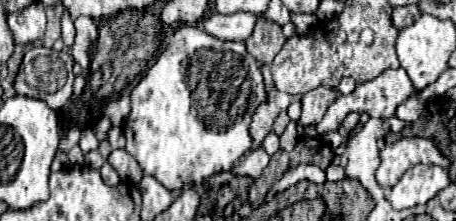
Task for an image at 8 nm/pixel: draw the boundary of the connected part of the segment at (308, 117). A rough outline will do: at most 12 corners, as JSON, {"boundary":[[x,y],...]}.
{"boundary":[[319,86],[301,100],[303,126],[317,124],[337,90]]}

